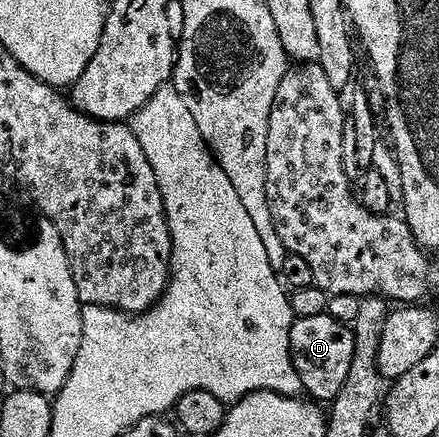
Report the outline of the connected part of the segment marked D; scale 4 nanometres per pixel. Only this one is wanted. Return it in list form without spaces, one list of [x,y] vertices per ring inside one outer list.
[[[328,313],[307,319],[299,318],[290,331],[290,356],[296,373],[300,373],[303,392],[314,401],[332,401],[340,393],[344,381],[348,381],[348,373],[352,369],[354,332]]]

